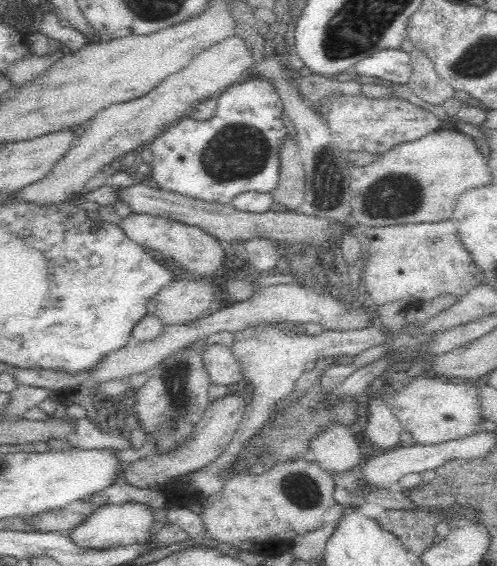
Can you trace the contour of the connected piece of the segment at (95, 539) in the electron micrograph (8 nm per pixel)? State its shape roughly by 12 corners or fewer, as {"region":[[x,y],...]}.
{"region":[[146,503],[102,505],[68,533],[105,549],[144,543],[154,520]]}

